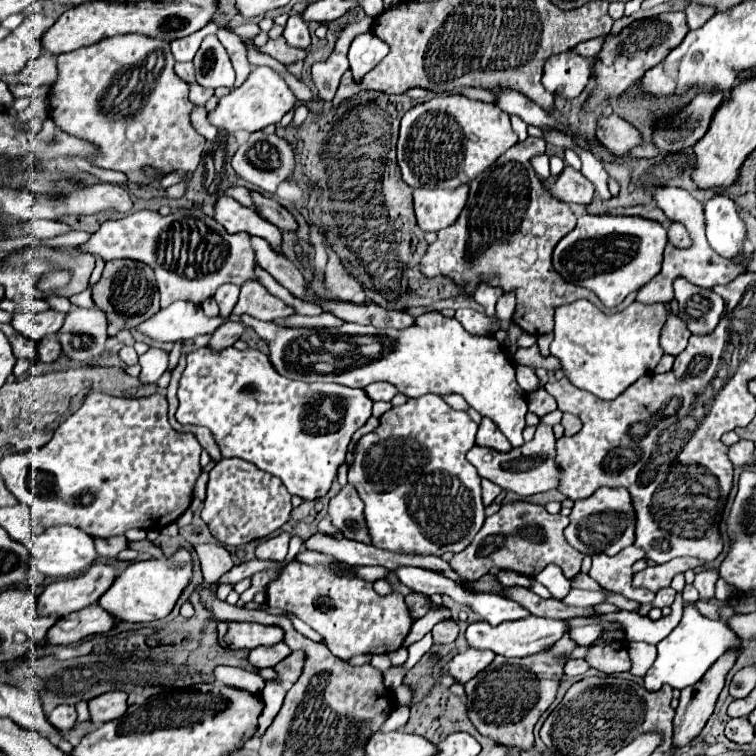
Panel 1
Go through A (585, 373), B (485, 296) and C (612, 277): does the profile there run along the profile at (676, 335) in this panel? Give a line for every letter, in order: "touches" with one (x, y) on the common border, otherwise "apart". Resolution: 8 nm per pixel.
A: touches (660, 335)
B: apart
C: apart

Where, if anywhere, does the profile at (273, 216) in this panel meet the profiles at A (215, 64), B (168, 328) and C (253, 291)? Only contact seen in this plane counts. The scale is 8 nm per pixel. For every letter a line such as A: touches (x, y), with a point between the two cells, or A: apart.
A: apart
B: apart
C: apart

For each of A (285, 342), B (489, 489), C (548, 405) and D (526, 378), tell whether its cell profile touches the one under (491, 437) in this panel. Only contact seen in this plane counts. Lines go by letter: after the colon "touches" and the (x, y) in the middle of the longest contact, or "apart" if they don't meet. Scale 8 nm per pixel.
A: touches (499, 431)
B: apart
C: apart
D: apart

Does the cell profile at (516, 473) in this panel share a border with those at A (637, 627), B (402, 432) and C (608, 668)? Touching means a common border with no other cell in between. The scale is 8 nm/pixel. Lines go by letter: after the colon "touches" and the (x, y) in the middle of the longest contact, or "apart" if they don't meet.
A: apart
B: touches (471, 463)
C: apart

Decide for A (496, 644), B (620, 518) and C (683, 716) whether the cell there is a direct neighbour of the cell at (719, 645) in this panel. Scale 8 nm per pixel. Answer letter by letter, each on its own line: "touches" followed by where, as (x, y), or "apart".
A: apart
B: apart
C: touches (709, 668)

